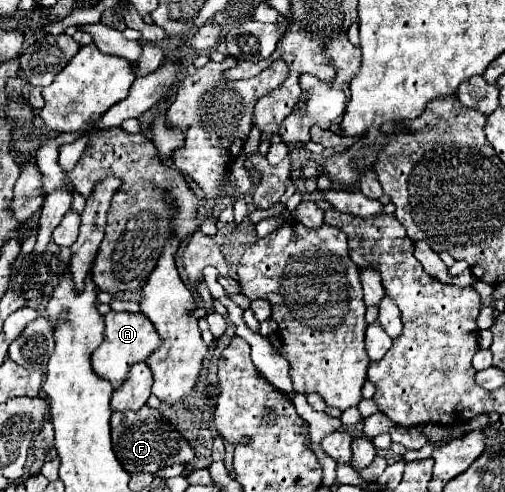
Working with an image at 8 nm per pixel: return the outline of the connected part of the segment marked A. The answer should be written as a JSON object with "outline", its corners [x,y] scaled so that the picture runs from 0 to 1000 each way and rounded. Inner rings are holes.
{"outline":[[[218,632],[214,640],[206,640],[206,657],[210,657],[206,697],[182,717],[182,750],[194,766],[214,770],[226,791],[238,791],[246,783],[246,774],[253,770],[261,742],[289,738],[297,730],[297,722],[305,717],[305,709],[317,705],[317,685],[313,685],[305,661],[293,652],[293,644],[285,644],[281,636]]]}

